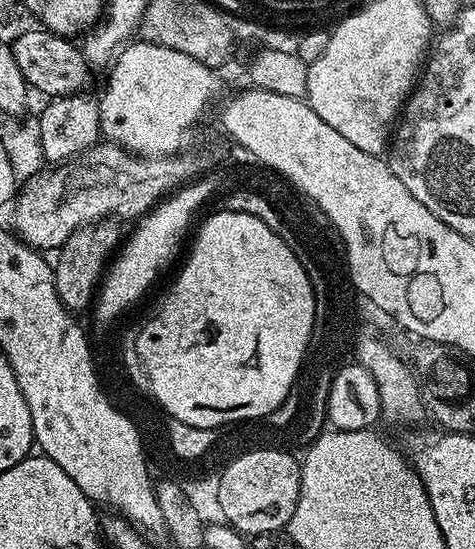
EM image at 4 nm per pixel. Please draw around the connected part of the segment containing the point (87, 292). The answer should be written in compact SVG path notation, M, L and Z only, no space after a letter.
M114 223L85 225L82 229L75 231L62 244L61 249L57 250L58 262L55 260L52 265L54 286L60 303L70 310L71 314L79 315L78 313L84 312L86 308L87 312L95 304L102 278L120 245L117 227L119 228Z

